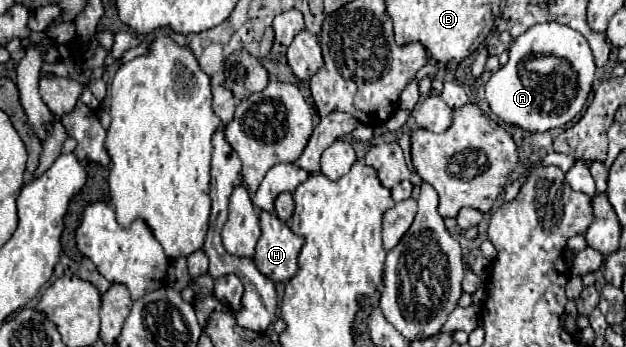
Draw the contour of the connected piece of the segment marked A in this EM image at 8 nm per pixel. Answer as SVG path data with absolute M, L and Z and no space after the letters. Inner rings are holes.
M556 22L536 24L512 44L508 64L494 72L488 80L486 100L490 104L490 110L504 122L530 132L546 132L568 124L576 114L582 112L592 90L594 72L596 66L592 50L588 48L588 42L584 40L584 36L580 36L580 32ZM540 56L554 56L560 60L554 74L542 76L526 68L526 62L530 58Z

